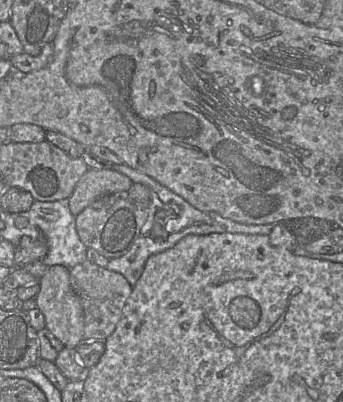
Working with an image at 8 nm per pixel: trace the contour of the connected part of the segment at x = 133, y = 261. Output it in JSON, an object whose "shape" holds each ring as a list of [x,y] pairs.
{"shape":[[[122,163],[117,164],[117,171],[129,177],[134,183],[141,183],[151,190],[151,203],[148,218],[142,228],[141,235],[132,247],[122,256],[109,259],[106,266],[111,271],[122,274],[133,287],[140,278],[147,259],[173,247],[187,235],[208,235],[212,233],[241,233],[269,235],[274,224],[244,224],[223,217],[216,212],[201,211],[189,204],[152,177]]]}

